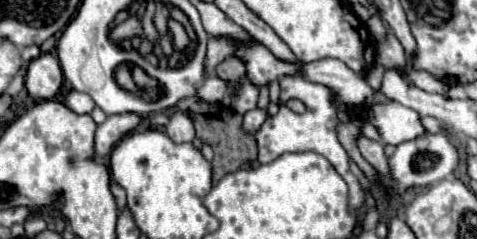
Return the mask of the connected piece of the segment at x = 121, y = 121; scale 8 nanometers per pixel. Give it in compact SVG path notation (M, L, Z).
M125 113L125 115L111 115L107 117L105 123L101 123L95 131L95 157L103 159L105 155L111 153L111 149L115 147L115 143L131 133L137 125L139 125L141 117L135 113Z

